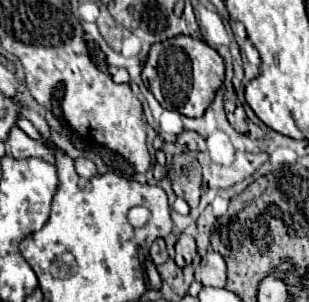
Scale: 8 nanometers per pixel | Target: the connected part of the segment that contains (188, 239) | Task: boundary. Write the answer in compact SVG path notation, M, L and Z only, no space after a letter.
M182 233L175 244L175 262L178 266L184 267L197 256L196 241L191 235Z

